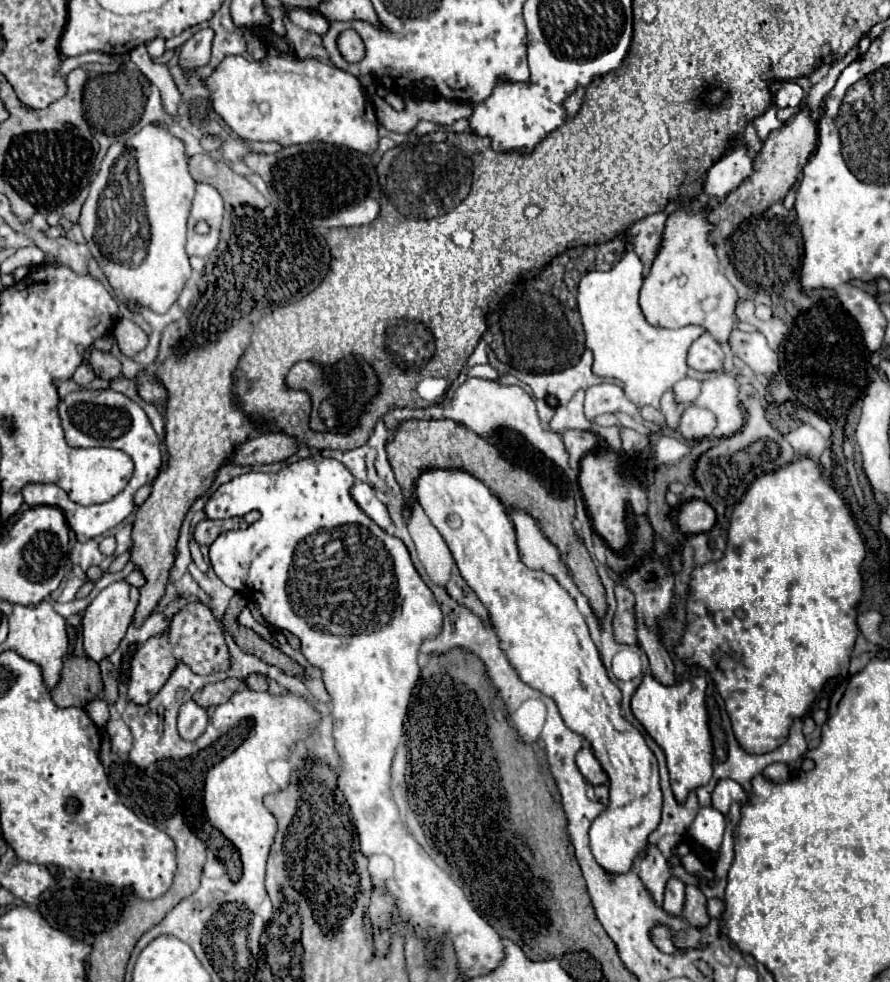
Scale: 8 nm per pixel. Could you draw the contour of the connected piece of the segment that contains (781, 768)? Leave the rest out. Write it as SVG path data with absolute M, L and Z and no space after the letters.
M770 764L764 770L764 776L774 782L786 782L790 778L790 768L786 764Z

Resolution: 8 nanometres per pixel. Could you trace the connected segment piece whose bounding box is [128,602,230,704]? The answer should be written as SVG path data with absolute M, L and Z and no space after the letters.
M188 604L172 618L170 630L164 636L150 638L138 648L130 664L128 698L134 704L148 704L150 698L166 684L178 662L184 662L188 668L192 668L194 674L212 674L230 666L230 652L224 644L224 636L206 604Z

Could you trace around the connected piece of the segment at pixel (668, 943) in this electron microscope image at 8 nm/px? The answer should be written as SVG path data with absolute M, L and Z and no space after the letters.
M656 926L652 930L652 938L656 942L656 946L662 950L662 952L668 952L668 954L676 954L678 950L674 948L674 942L672 942L672 936L670 936L670 930L664 928L664 926Z

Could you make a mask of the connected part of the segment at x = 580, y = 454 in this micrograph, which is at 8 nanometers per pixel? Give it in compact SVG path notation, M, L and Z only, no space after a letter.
M564 430L562 440L566 446L566 452L570 456L570 468L578 470L580 460L588 454L594 452L594 446L598 446L598 440L592 432L580 432L580 430Z

